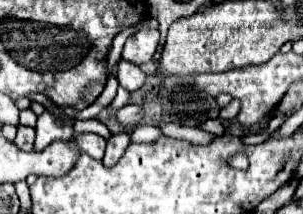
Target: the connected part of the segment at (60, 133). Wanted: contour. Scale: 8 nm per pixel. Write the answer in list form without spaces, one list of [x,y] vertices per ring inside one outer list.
[[[45,112],[39,116],[37,120],[37,138],[35,138],[35,150],[43,150],[47,148],[51,142],[61,140],[61,142],[69,142],[73,138],[73,128],[61,120],[57,120],[53,114]]]

